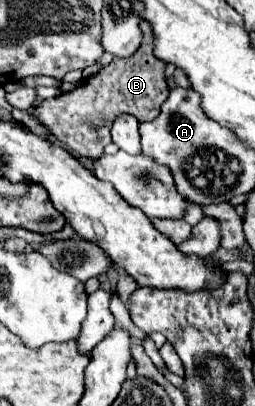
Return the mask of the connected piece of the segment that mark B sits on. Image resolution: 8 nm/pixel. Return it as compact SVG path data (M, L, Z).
M148 22L142 26L142 34L142 44L130 58L114 58L98 76L88 78L74 92L44 100L34 110L34 114L50 130L50 134L60 144L66 144L68 150L86 158L100 158L104 146L112 142L110 126L114 116L130 112L139 122L146 122L154 120L160 114L160 106L168 98L168 86L164 76L168 64L160 58L154 58L154 32L150 30Z

